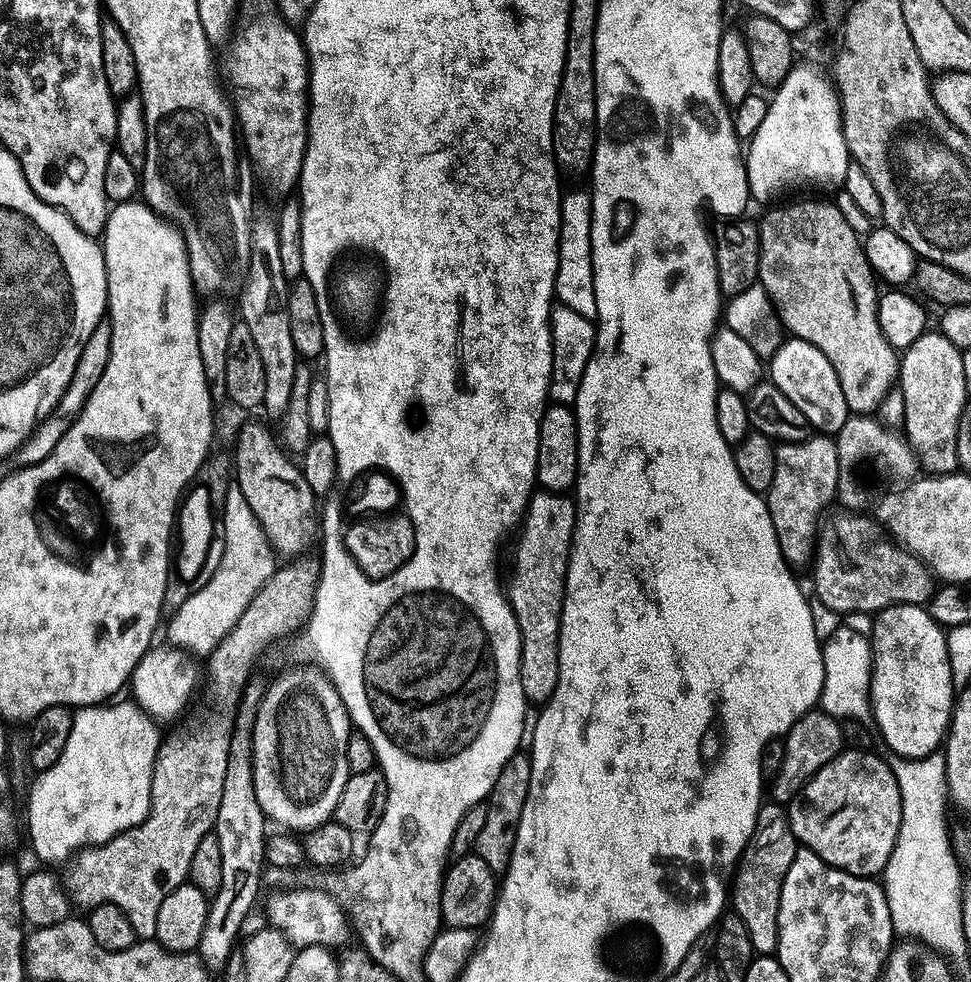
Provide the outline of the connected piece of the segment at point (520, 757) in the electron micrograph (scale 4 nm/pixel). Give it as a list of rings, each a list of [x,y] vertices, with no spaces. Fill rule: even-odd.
[[[518,754],[508,763],[506,770],[502,770],[495,790],[486,801],[488,813],[484,816],[484,825],[480,828],[480,837],[476,840],[475,851],[497,874],[507,873],[508,866],[512,863],[512,854],[518,843],[518,829],[525,819],[526,809],[534,792],[532,780],[534,781],[534,773],[531,755]],[[528,795],[530,795],[529,800]]]

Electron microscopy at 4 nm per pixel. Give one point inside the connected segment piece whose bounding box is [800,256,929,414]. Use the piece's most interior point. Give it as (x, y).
(849, 327)

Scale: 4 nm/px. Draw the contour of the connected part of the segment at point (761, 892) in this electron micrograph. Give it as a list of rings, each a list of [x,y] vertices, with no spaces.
[[[765,803],[760,810],[760,822],[756,838],[745,852],[734,880],[734,912],[746,926],[751,949],[757,955],[772,956],[779,951],[778,914],[782,902],[782,886],[786,874],[792,869],[792,863],[796,861],[798,841],[792,835],[789,813],[778,804]]]

